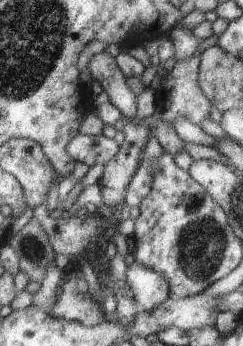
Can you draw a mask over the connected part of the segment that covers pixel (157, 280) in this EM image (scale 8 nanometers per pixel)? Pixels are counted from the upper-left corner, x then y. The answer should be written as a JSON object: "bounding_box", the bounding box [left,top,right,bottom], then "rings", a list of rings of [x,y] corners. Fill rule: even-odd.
{"bounding_box":[126,260,172,313],"rings":[[[136,260],[127,267],[126,283],[129,284],[140,310],[154,313],[158,305],[162,305],[172,295],[169,290],[169,281],[164,274],[148,269],[146,265]]]}

